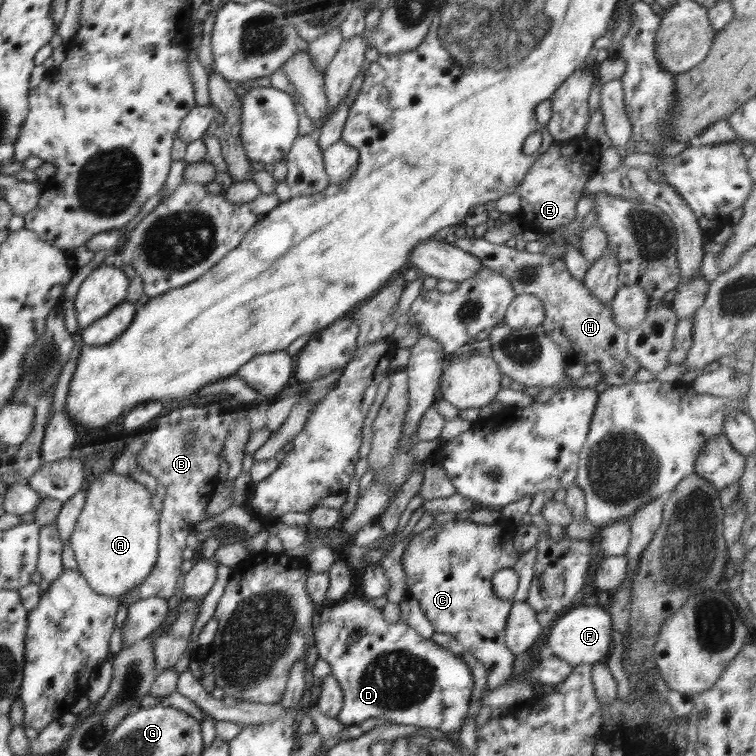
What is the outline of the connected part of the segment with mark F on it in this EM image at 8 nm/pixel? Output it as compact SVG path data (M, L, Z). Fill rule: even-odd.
M581 605L568 610L549 628L548 641L546 641L546 654L558 656L566 660L573 667L582 664L593 665L602 658L607 658L612 652L612 619L606 606Z

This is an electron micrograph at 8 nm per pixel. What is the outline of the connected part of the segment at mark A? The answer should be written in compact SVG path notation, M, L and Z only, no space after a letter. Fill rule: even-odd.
M109 466L105 472L95 477L84 492L85 504L70 536L70 544L78 562L78 572L86 577L88 585L96 593L122 602L122 597L142 583L155 569L159 549L159 516L152 507L151 494L146 486L138 484L131 476L116 474Z

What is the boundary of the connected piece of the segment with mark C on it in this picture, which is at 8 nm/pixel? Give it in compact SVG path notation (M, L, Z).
M444 517L446 523L438 524L438 519L424 531L409 539L402 555L402 564L406 573L407 594L414 597L422 612L428 617L435 632L448 633L462 645L464 650L474 655L486 667L487 688L489 691L506 683L514 670L516 655L508 649L505 641L505 628L513 600L496 596L492 589L494 574L504 568L513 569L521 555L514 548L514 522L499 522L491 524L474 524L469 519Z

